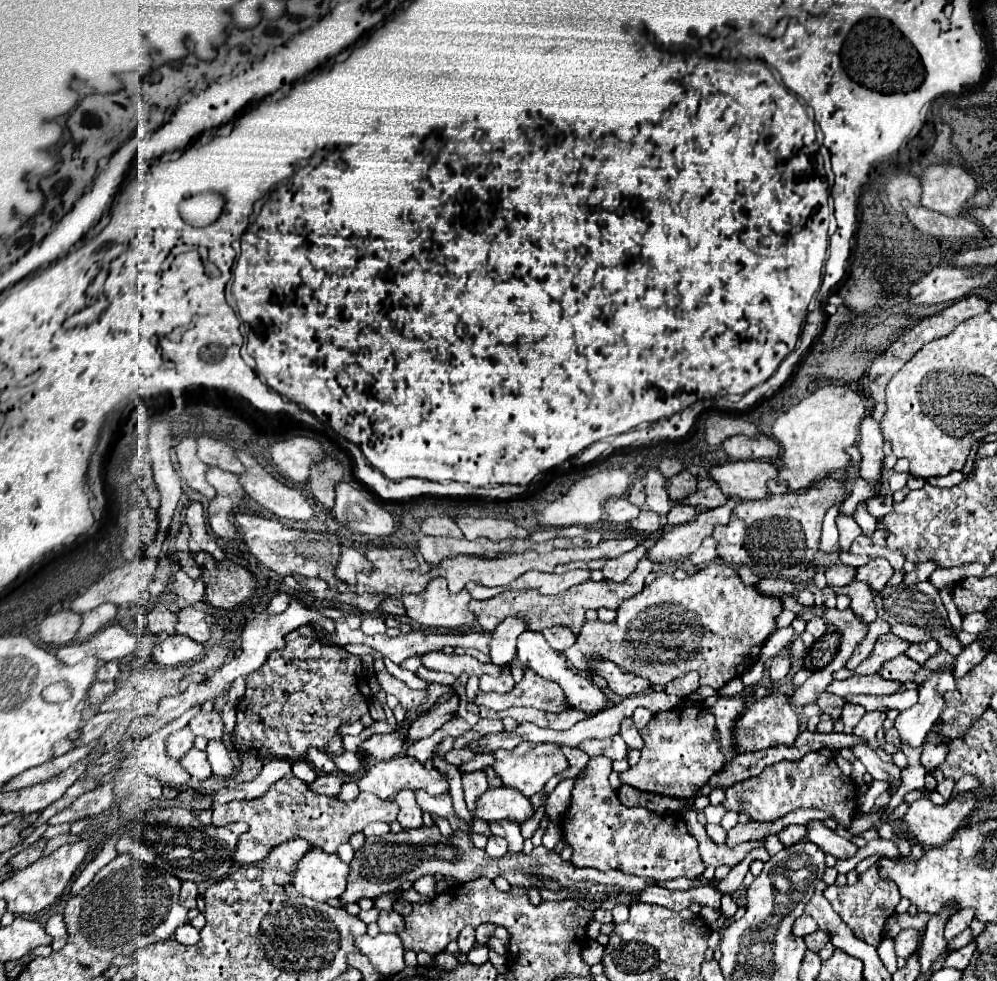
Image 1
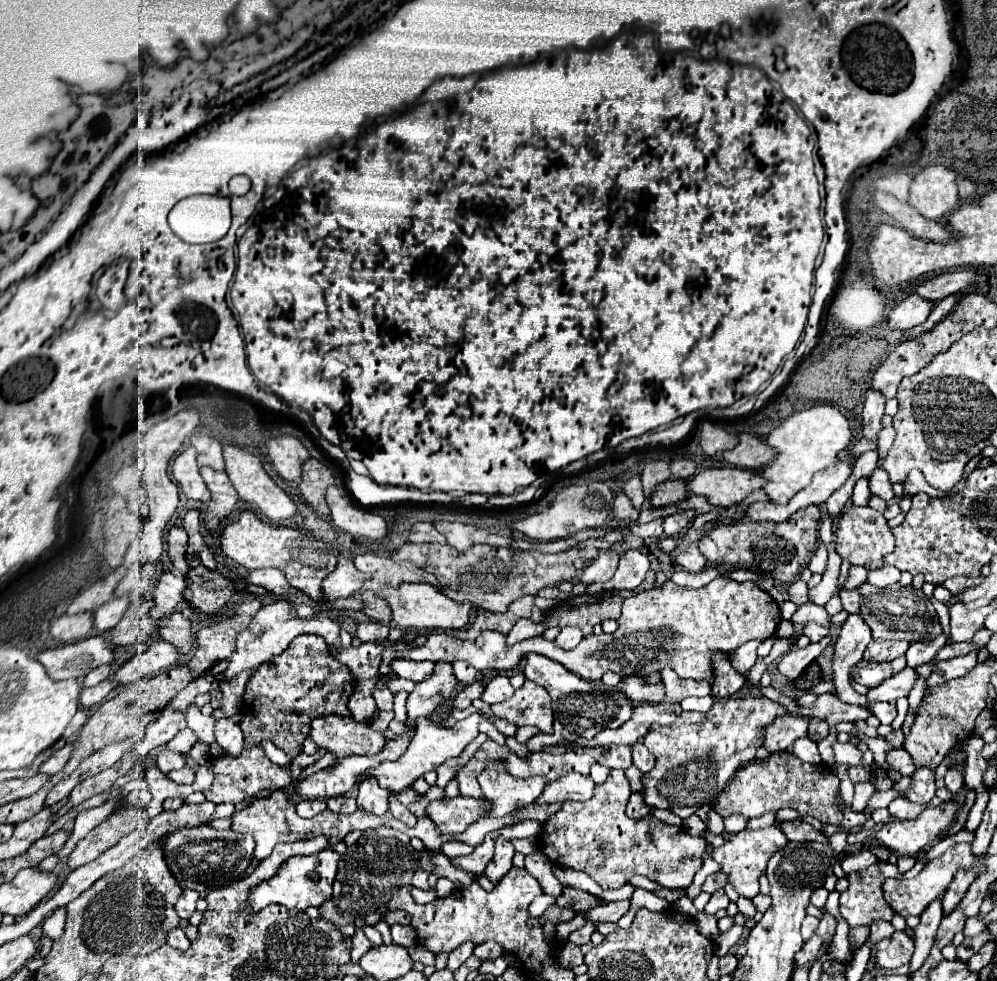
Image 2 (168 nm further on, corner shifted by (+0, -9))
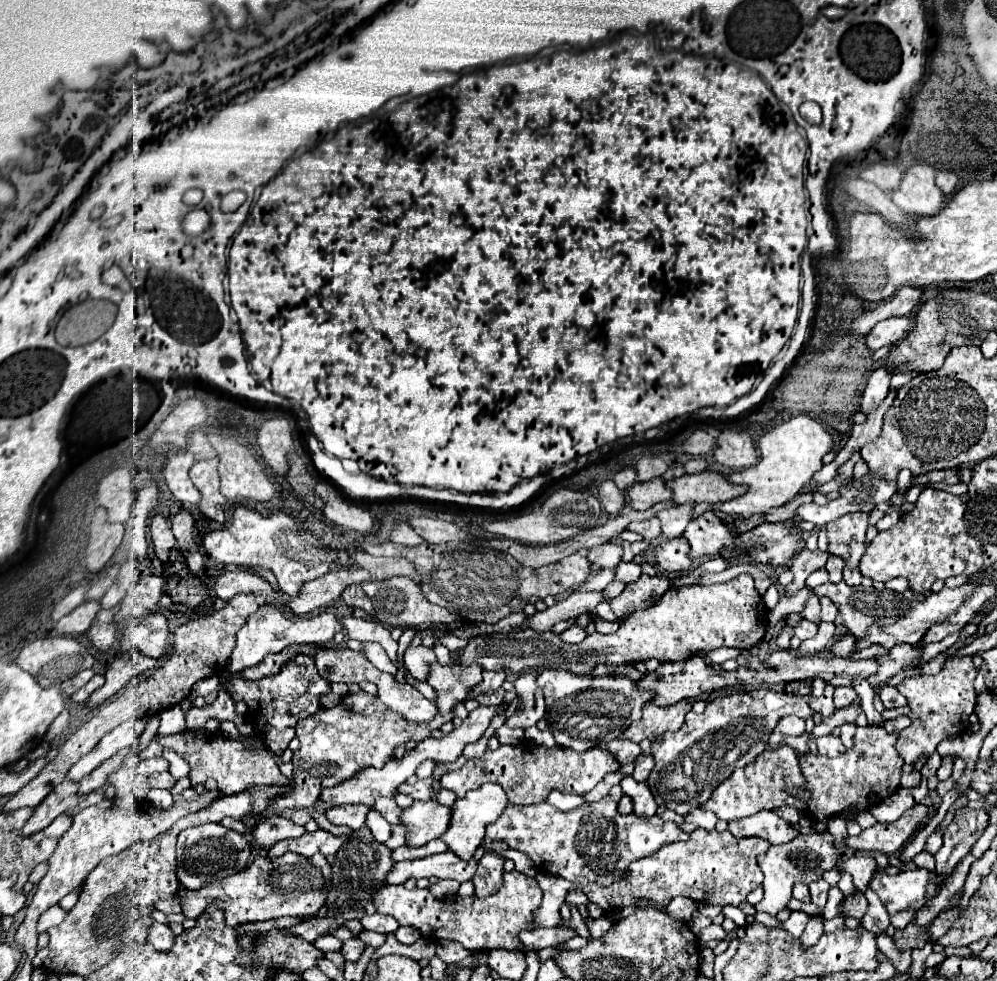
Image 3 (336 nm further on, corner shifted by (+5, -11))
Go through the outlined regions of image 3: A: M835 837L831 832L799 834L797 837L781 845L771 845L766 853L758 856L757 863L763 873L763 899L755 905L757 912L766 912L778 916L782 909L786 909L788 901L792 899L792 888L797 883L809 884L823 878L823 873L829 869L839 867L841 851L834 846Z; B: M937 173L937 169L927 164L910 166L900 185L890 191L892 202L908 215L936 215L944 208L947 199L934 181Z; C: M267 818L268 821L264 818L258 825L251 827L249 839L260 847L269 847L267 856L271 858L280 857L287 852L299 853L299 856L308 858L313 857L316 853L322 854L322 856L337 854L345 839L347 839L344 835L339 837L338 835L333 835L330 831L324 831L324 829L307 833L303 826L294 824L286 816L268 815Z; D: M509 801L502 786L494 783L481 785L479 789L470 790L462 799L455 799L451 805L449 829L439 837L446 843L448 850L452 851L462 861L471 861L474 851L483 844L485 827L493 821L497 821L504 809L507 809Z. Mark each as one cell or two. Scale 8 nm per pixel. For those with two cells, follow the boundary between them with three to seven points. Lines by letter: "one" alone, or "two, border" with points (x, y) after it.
A: one
B: one
C: two, border (306, 832), (297, 837), (279, 840), (270, 848)
D: one

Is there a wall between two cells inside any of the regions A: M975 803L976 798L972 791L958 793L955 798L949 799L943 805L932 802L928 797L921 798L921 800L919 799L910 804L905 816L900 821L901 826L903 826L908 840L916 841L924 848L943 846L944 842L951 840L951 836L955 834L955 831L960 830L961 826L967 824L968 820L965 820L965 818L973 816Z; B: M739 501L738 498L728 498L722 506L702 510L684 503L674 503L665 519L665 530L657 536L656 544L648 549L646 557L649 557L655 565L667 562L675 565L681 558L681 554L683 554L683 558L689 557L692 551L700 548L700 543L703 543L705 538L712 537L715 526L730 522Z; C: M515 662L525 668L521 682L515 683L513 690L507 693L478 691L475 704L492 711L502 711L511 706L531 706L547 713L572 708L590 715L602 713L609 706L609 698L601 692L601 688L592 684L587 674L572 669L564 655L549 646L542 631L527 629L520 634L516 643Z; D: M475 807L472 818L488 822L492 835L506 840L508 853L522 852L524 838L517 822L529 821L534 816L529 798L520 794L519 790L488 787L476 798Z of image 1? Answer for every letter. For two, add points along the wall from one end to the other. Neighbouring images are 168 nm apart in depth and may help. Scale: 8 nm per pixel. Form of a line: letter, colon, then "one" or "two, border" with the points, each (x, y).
A: one
B: two, border (699, 510), (689, 521), (665, 528)
C: two, border (525, 669), (532, 669), (541, 677), (553, 681), (562, 690), (568, 707)
D: two, border (516, 822), (514, 820), (497, 820), (488, 823)

